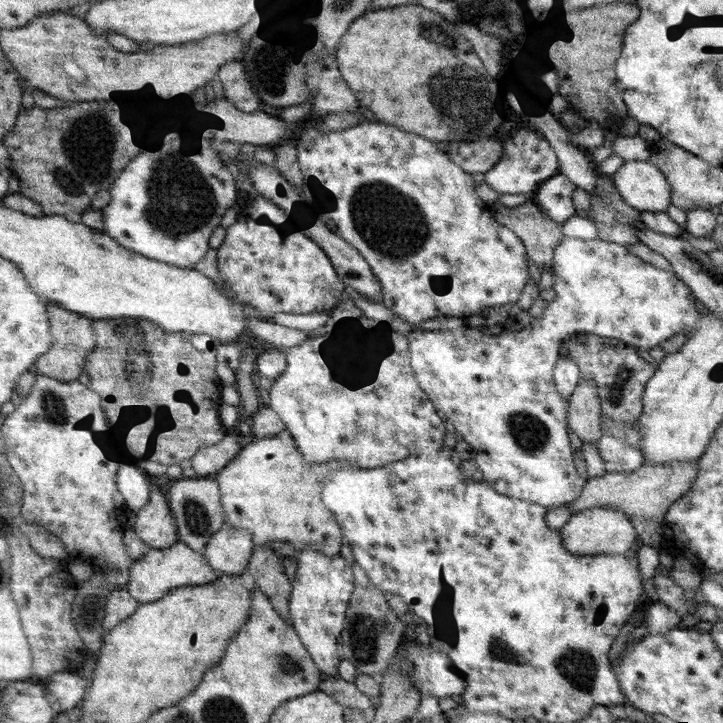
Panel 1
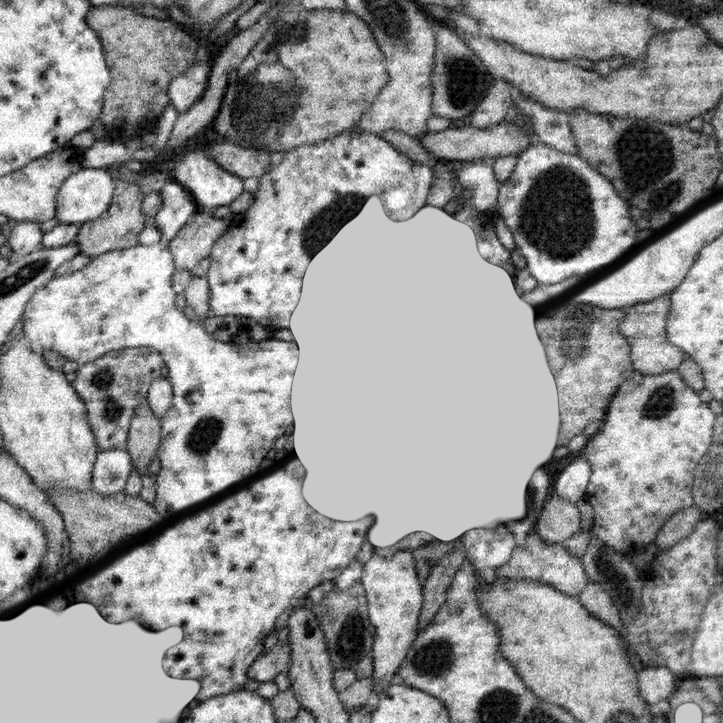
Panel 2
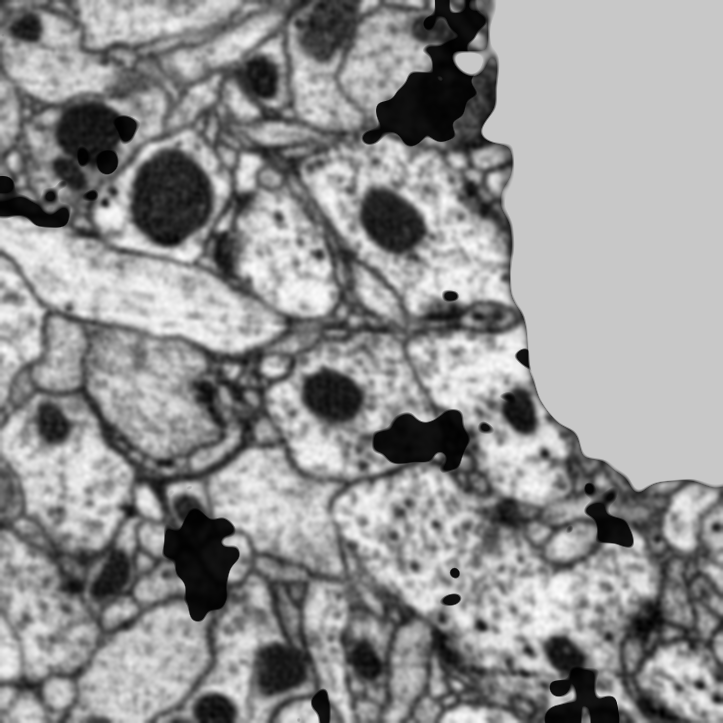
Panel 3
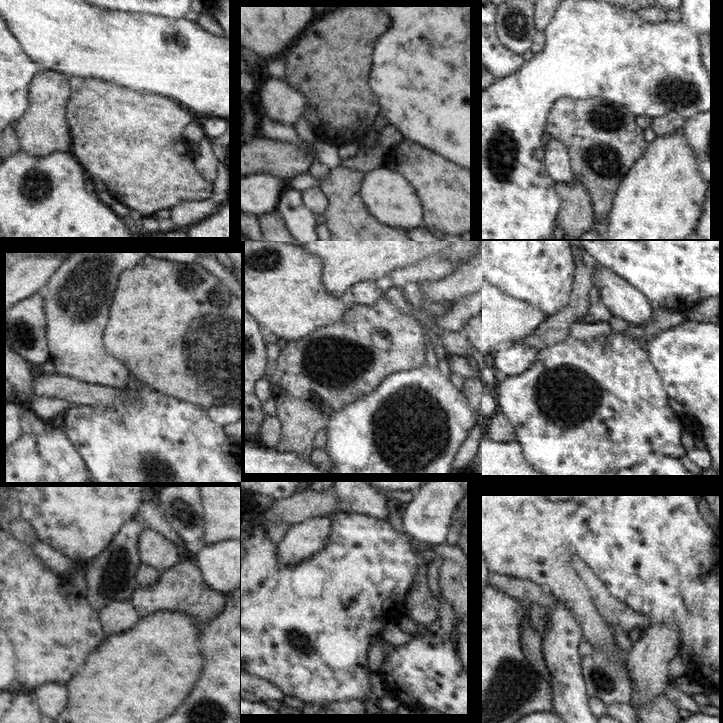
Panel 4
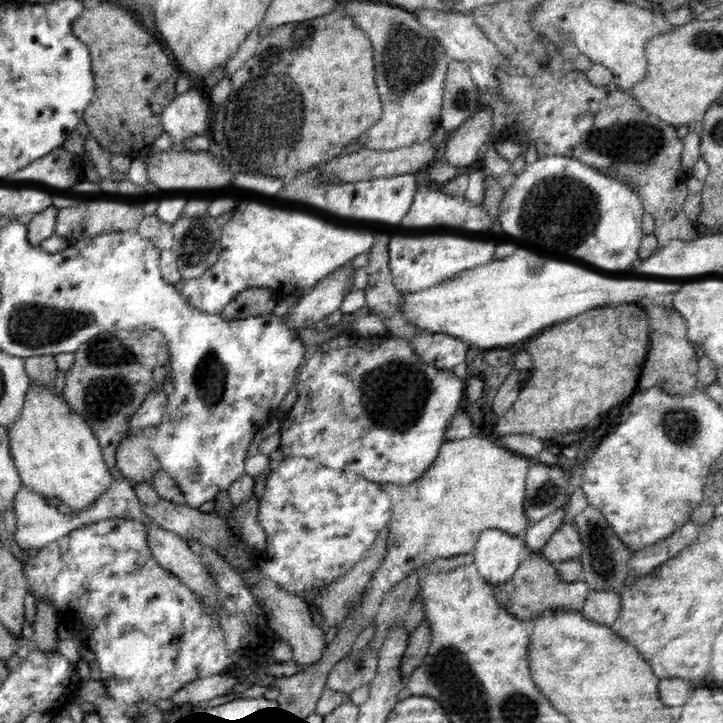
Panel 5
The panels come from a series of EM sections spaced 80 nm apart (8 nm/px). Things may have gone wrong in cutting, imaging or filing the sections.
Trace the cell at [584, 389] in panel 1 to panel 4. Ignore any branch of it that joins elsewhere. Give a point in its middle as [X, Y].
[577, 214]

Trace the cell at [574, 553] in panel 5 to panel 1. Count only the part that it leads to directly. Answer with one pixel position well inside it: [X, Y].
[154, 524]

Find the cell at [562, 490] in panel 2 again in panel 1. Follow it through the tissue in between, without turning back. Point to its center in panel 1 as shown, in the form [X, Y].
[134, 484]

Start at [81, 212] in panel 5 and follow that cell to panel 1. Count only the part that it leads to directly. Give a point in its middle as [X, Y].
[617, 222]

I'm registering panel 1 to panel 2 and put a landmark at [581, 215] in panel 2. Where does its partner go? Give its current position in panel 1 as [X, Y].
[151, 199]

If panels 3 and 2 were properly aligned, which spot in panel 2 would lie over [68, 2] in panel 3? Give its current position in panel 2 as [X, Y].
[664, 19]

